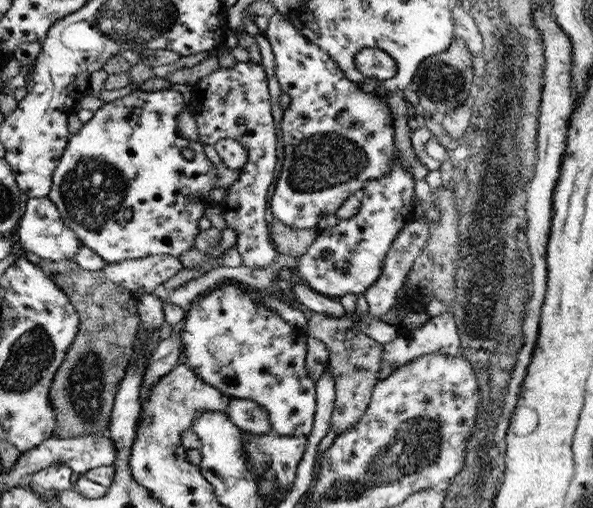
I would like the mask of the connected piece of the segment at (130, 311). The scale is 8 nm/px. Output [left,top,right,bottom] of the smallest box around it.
[25,252,140,438]

